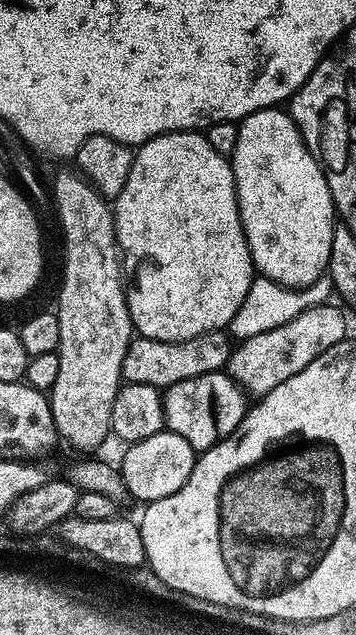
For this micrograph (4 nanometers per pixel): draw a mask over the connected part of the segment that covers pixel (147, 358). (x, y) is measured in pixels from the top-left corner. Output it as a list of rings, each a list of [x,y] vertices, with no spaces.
[[[211,330],[202,336],[194,336],[181,342],[163,342],[136,336],[126,352],[122,378],[125,383],[167,388],[194,376],[206,376],[215,370],[223,371],[233,349],[233,339],[224,330]]]

